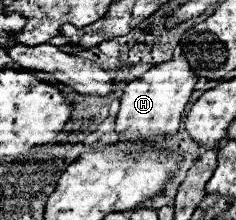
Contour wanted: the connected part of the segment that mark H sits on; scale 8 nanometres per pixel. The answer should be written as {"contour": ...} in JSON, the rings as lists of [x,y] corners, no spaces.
{"contour":[[[184,54],[168,62],[154,64],[142,78],[128,82],[120,98],[120,112],[116,116],[116,132],[120,132],[120,140],[156,140],[158,136],[176,134],[196,82],[198,76],[188,66]]]}

